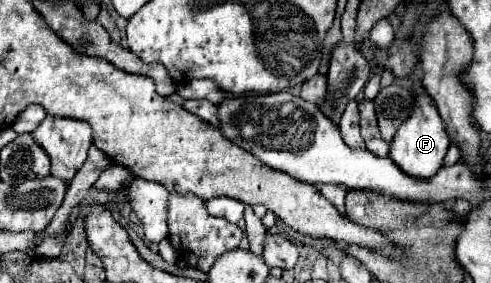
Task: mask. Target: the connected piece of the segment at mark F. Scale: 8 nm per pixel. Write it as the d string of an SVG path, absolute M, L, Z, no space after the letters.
M418 93L414 113L410 115L410 119L406 119L402 123L402 127L398 129L394 141L390 143L390 159L406 175L416 177L416 179L428 179L428 177L436 175L438 169L444 165L444 157L446 157L448 147L450 147L450 139L448 139L446 127L444 127L440 115L438 115L438 109L436 109L434 101L428 95Z

